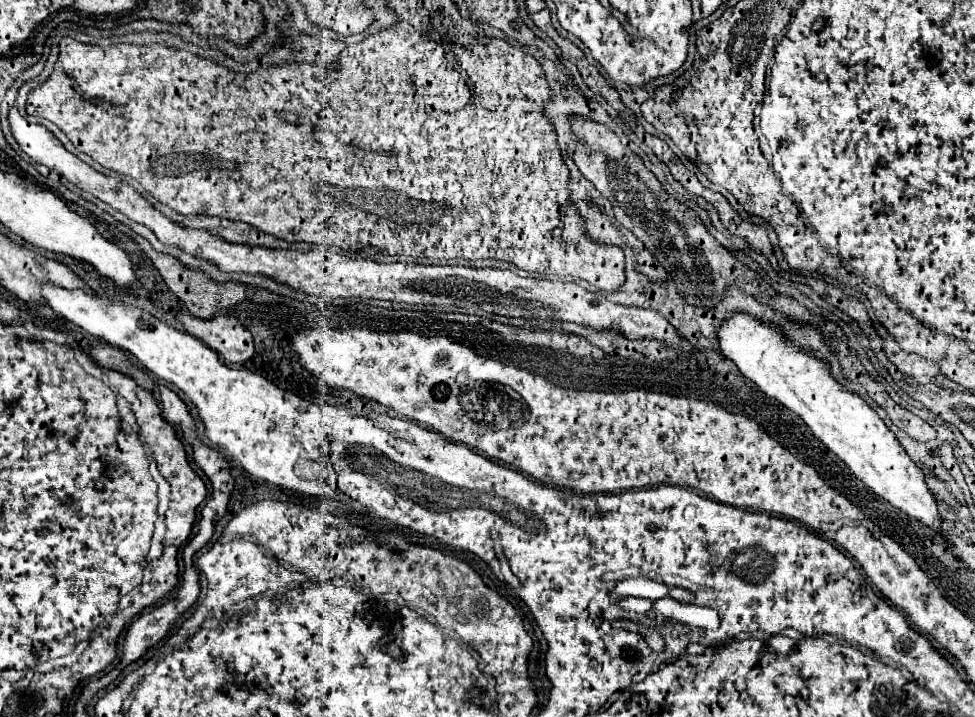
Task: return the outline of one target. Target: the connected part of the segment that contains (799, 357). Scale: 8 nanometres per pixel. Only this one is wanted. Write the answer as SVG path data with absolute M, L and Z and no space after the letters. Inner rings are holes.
M734 313L728 317L720 327L718 337L722 353L738 365L742 375L754 381L768 397L774 397L784 407L798 413L832 453L840 459L844 453L842 461L878 497L935 531L941 529L942 519L936 509L936 499L924 485L920 469L910 461L894 433L888 431L884 421L866 405L866 401L836 383L822 361L786 345L778 329L756 321L746 313ZM838 445L840 449L836 449Z

